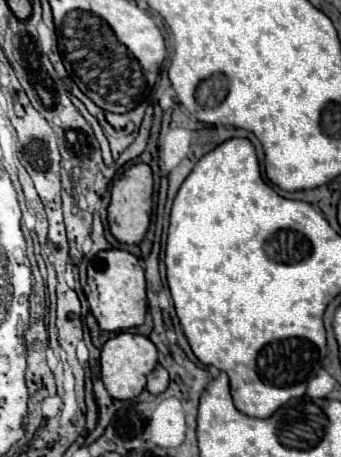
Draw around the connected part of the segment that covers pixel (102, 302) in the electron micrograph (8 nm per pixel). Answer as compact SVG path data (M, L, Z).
M102 250L88 264L88 304L98 326L108 332L140 326L146 316L144 268L136 256L126 250Z

